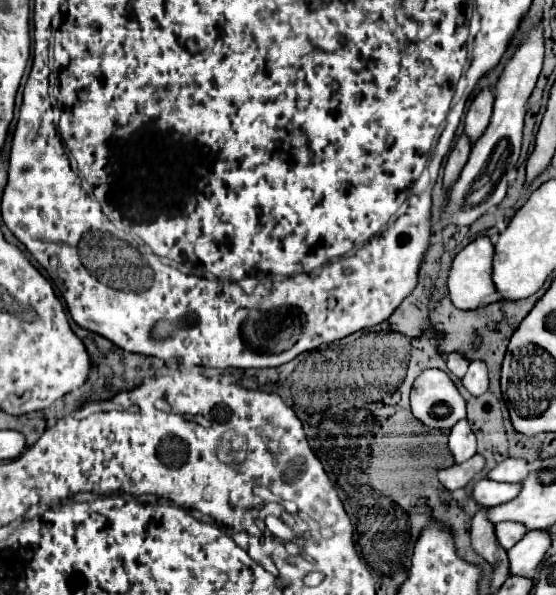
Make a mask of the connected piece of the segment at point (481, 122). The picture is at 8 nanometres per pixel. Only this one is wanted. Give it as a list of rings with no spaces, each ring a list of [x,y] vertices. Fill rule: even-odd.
[[[484,89],[480,91],[468,113],[466,113],[466,127],[464,127],[464,135],[470,139],[470,143],[476,143],[476,139],[480,139],[486,131],[486,127],[490,125],[490,115],[492,115],[492,107],[494,107],[494,93],[492,89]]]

